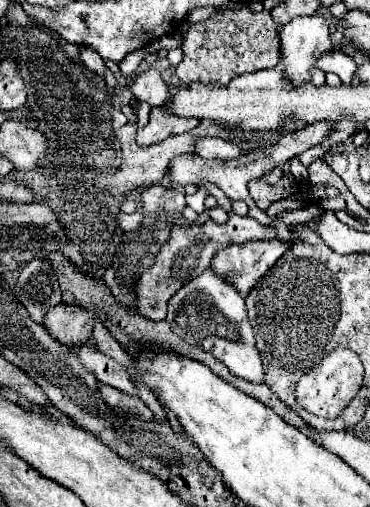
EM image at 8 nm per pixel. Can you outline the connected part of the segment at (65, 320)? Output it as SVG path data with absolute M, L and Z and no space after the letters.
M57 305L43 315L43 327L51 337L57 337L57 341L63 341L67 347L81 347L89 337L93 329L93 321L103 321L105 317L97 317L93 313L87 313L73 305Z

